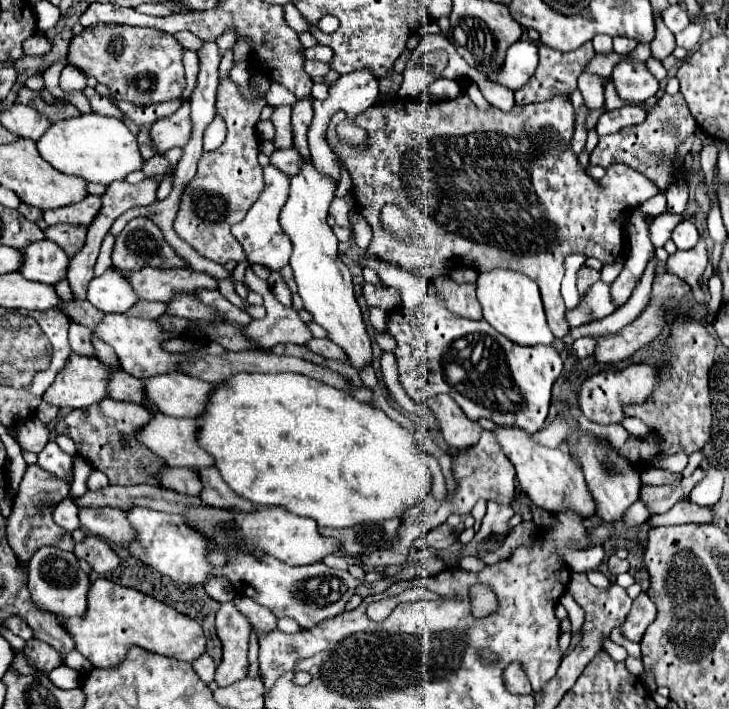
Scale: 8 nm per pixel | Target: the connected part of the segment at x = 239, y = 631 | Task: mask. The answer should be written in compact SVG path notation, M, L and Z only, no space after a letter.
M231 601L223 603L217 611L217 635L223 643L223 661L215 673L219 687L227 687L247 677L249 633L249 619Z

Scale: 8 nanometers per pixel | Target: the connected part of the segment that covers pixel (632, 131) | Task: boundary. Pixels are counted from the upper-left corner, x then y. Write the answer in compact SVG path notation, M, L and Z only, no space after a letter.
M681 93L663 95L643 123L623 127L621 131L613 133L613 135L601 137L599 145L591 153L589 161L591 161L591 165L601 165L601 167L609 167L613 163L623 163L635 171L647 171L647 177L651 181L661 181L663 185L665 183L669 185L675 177L675 163L673 163L675 149L685 137L693 135L697 131L697 127L695 117L691 115L689 107L685 105L685 97L681 97Z

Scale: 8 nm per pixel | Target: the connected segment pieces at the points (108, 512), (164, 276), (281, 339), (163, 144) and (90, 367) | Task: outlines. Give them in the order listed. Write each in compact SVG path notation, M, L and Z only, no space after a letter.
M81 507L79 509L81 527L91 531L93 535L107 537L115 543L127 547L127 543L135 537L133 527L129 525L123 509L113 507Z
M145 267L133 273L127 273L127 279L137 293L137 299L143 301L171 301L175 291L195 293L201 287L217 289L217 281L205 273L193 269L157 269Z
M265 293L269 295L269 315L261 321L251 321L249 325L241 327L241 331L245 333L245 337L249 337L251 341L257 341L257 345L261 345L263 349L271 349L273 345L279 345L279 343L299 343L299 345L305 345L309 339L311 339L311 333L307 329L307 325L299 319L297 311L293 307L285 307L281 305L273 293Z
M183 99L181 107L163 119L157 119L151 125L151 143L155 153L165 153L171 147L183 147L189 141L191 123L189 123L189 99Z
M71 353L69 365L57 373L55 383L47 389L47 393L43 393L43 401L57 407L85 409L105 399L105 383L109 371L109 365L99 363L93 357Z

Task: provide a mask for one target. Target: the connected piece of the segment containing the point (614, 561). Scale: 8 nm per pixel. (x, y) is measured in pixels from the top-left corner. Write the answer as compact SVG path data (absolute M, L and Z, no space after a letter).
M611 555L607 563L609 563L609 571L611 571L613 575L619 575L619 573L623 573L623 571L629 571L629 561L619 559L617 555Z

